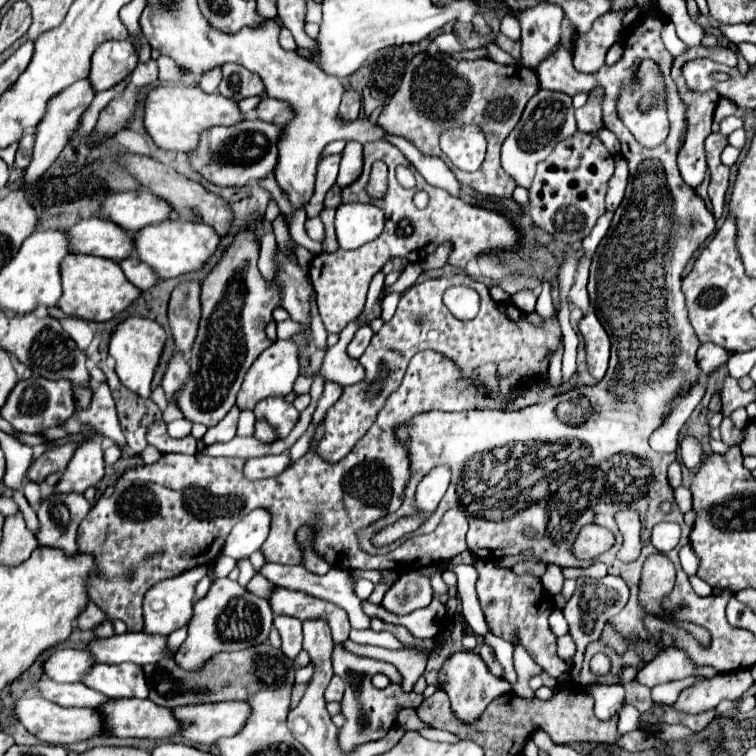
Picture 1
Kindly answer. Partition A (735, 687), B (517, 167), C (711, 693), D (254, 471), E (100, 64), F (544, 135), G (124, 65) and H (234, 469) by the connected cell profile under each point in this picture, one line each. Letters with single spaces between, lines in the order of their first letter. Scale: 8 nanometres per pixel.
A C
B F
D
E G
H

